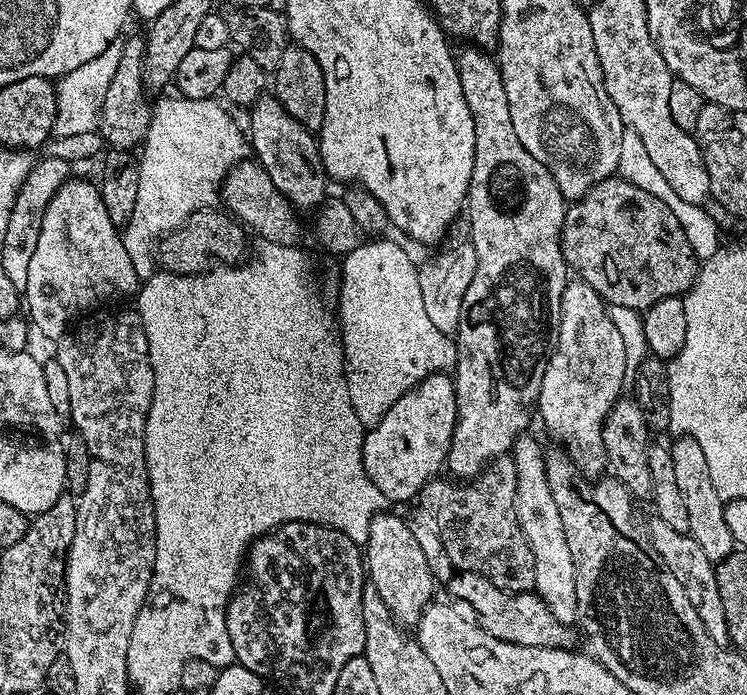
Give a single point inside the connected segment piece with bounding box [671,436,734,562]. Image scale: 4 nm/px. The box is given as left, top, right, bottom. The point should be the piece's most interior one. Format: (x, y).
(704, 506)

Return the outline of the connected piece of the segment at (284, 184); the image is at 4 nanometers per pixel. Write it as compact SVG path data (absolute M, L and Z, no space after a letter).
M275 94L259 96L250 105L250 111L252 113L248 116L246 136L250 141L250 152L255 161L267 172L274 186L288 199L293 208L319 209L326 197L326 173L322 166L317 137L306 126L302 126L302 122L286 114L282 102L278 102Z

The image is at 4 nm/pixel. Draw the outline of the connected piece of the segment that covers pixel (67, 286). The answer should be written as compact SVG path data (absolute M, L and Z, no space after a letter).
M75 178L65 180L42 214L38 246L34 246L30 270L26 270L22 300L26 308L28 304L26 316L31 327L51 342L59 341L77 317L92 310L87 308L115 296L131 297L137 288L134 262L130 262L130 254L126 254L118 225L110 222L110 214L106 214L106 206L102 206L99 187L93 181L91 184Z

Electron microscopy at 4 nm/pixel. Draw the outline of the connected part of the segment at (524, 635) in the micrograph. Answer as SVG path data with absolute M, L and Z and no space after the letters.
M457 571L452 579L447 581L446 588L457 596L455 599L461 605L469 604L476 611L475 619L487 632L494 634L494 638L535 648L571 649L575 645L572 644L576 640L573 629L556 620L554 614L550 614L544 599L536 595L535 591L507 592L478 574L461 571Z

